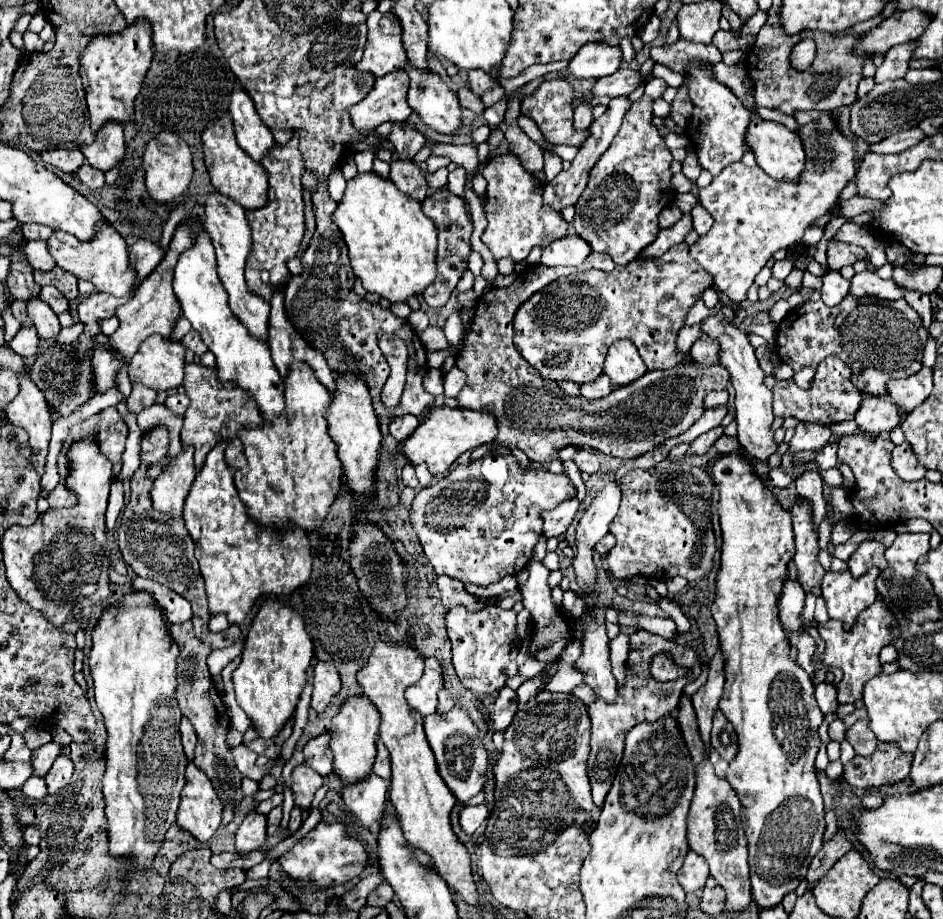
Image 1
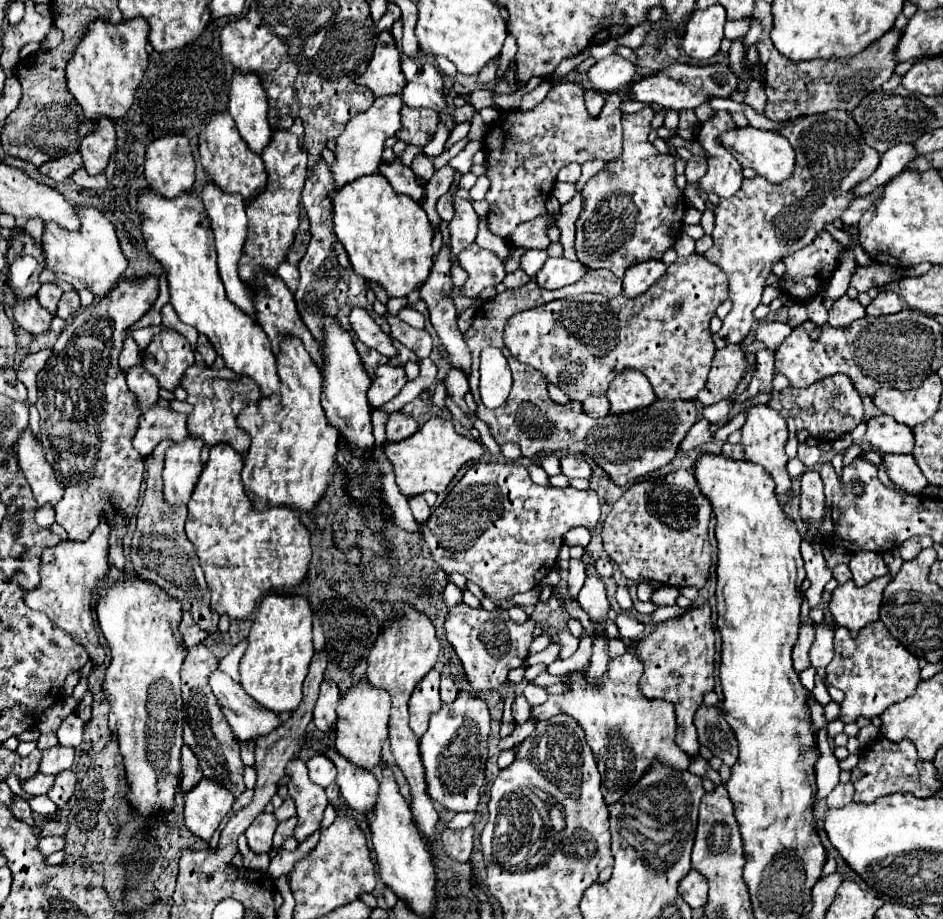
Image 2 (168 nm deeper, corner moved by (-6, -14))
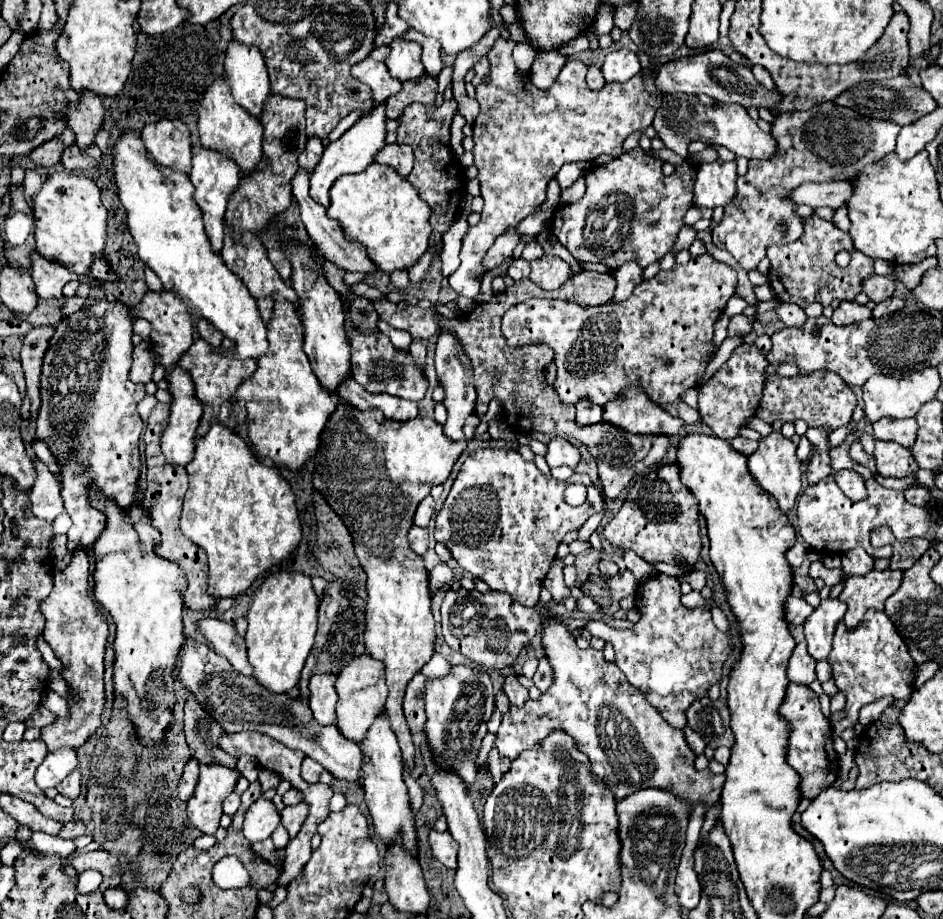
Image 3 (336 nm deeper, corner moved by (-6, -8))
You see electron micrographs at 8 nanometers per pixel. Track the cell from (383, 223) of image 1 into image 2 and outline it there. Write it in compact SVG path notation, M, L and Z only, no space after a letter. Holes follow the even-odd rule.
M378 172L342 186L332 202L334 232L344 244L356 274L380 284L388 298L404 298L428 280L434 266L434 230L418 202L394 192L388 180Z

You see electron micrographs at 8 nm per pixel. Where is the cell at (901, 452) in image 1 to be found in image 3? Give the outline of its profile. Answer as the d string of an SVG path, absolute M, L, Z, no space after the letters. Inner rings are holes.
M876 440L874 456L876 456L876 468L882 476L904 478L904 476L912 476L918 470L912 452L896 442Z

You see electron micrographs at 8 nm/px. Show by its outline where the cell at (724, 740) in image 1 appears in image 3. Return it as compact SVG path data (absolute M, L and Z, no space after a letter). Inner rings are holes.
M710 698L694 700L688 708L686 718L688 718L688 726L696 730L708 746L732 748L734 734L730 730L730 714L724 702Z

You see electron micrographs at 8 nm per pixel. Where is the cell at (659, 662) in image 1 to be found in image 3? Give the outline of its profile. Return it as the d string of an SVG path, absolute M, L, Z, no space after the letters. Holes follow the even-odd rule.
M656 574L648 578L646 582L640 582L636 590L636 608L642 614L642 618L630 630L614 630L608 624L596 622L596 620L590 622L586 628L590 630L592 636L598 636L614 646L616 666L626 674L628 682L636 686L648 698L652 706L658 708L664 720L672 724L674 728L684 728L686 726L684 712L696 698L708 694L708 688L716 684L718 678L722 678L722 666L732 654L734 644L728 634L720 632L714 626L710 608L686 608L680 604L680 582L674 576Z

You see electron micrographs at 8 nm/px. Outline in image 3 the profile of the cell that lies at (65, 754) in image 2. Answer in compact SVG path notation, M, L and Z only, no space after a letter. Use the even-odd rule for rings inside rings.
M78 548L72 556L72 562L64 572L54 574L54 588L40 604L40 610L46 618L44 640L52 646L56 658L62 662L62 678L68 684L68 692L72 698L68 700L70 716L56 718L50 726L42 728L42 740L48 750L54 752L58 748L80 748L102 724L100 714L104 708L104 648L108 638L108 622L98 604L88 594L88 574L90 564L88 556L82 548Z

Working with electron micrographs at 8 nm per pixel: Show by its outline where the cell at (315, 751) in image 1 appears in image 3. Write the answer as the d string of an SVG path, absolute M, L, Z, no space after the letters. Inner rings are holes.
M306 758L304 762L302 762L302 780L304 782L308 782L308 784L316 784L318 782L318 778L320 778L320 774L322 774L322 766L318 764L318 762L314 762L312 758Z

